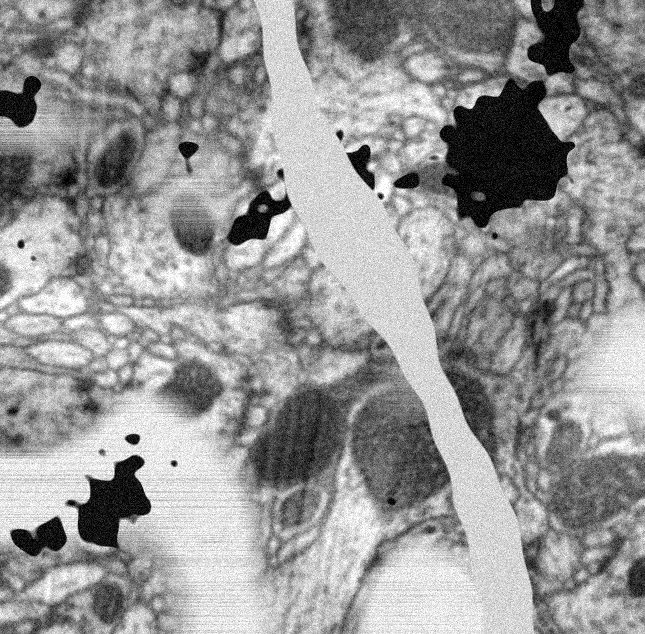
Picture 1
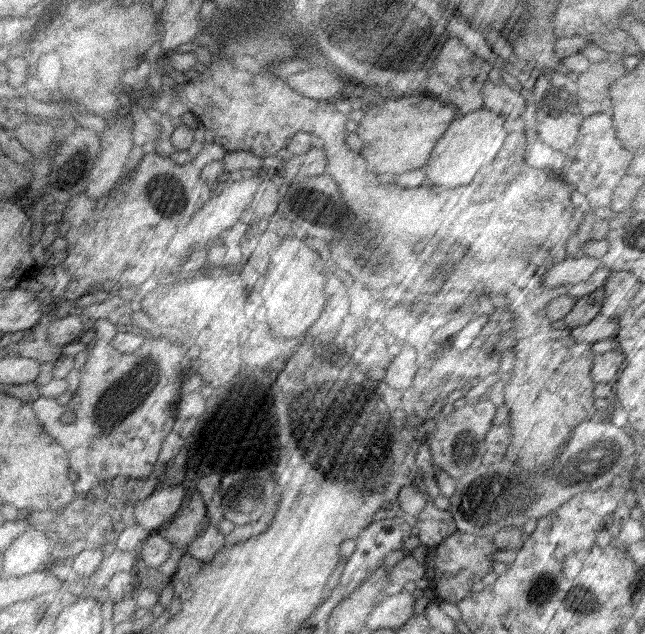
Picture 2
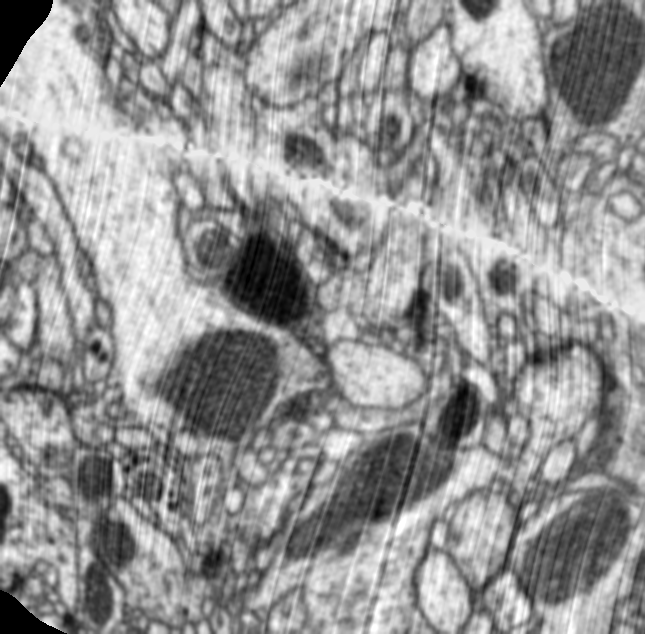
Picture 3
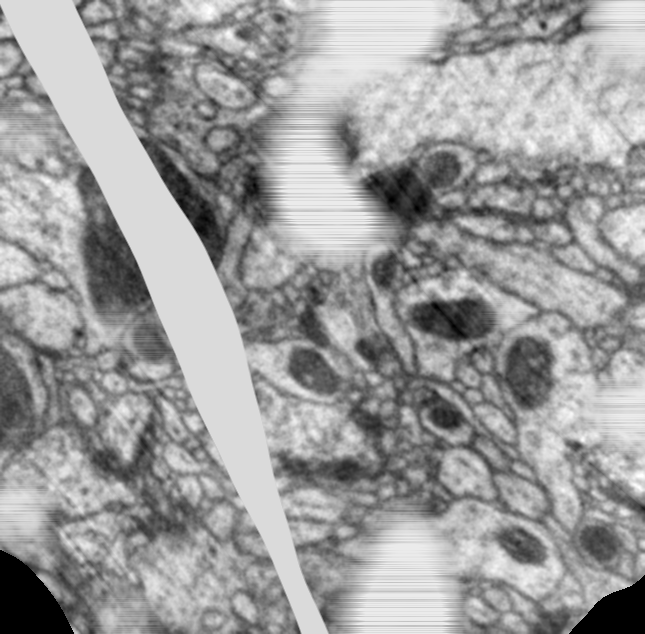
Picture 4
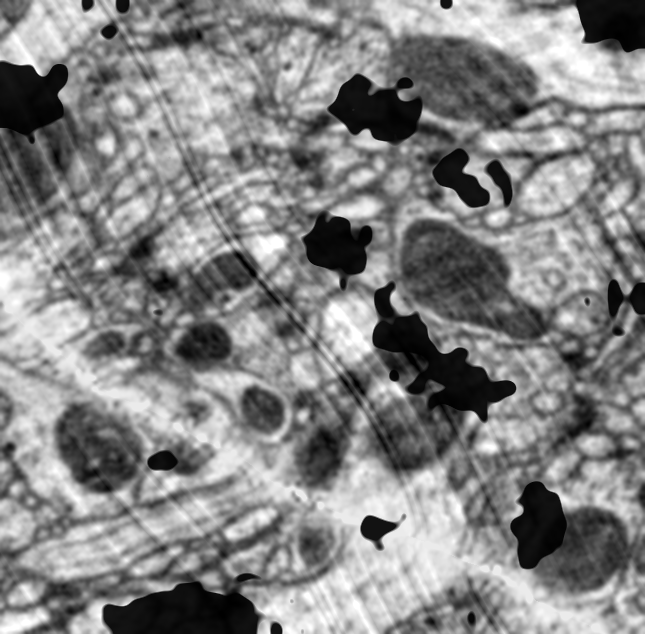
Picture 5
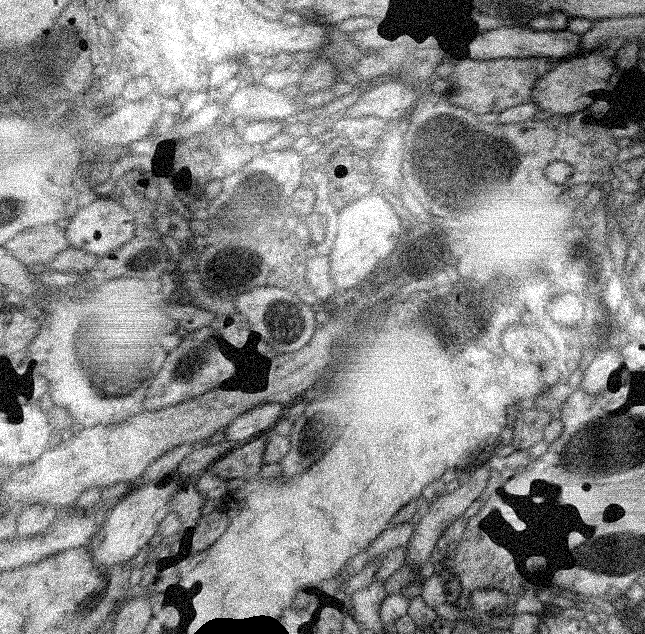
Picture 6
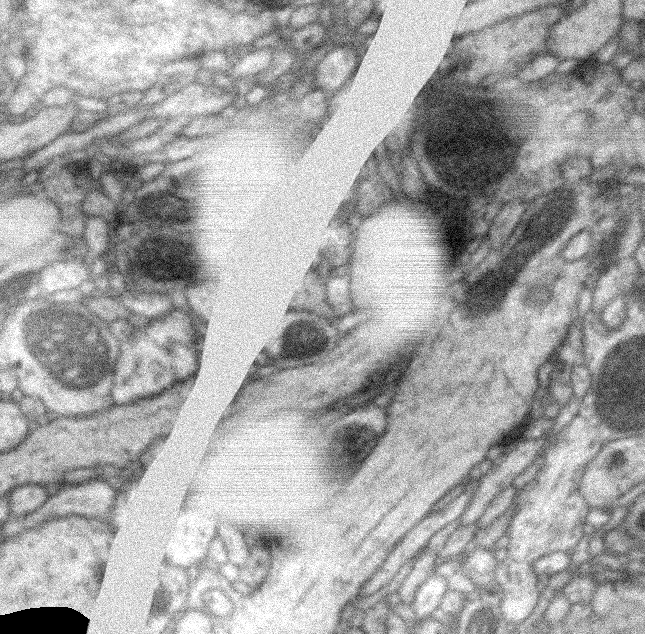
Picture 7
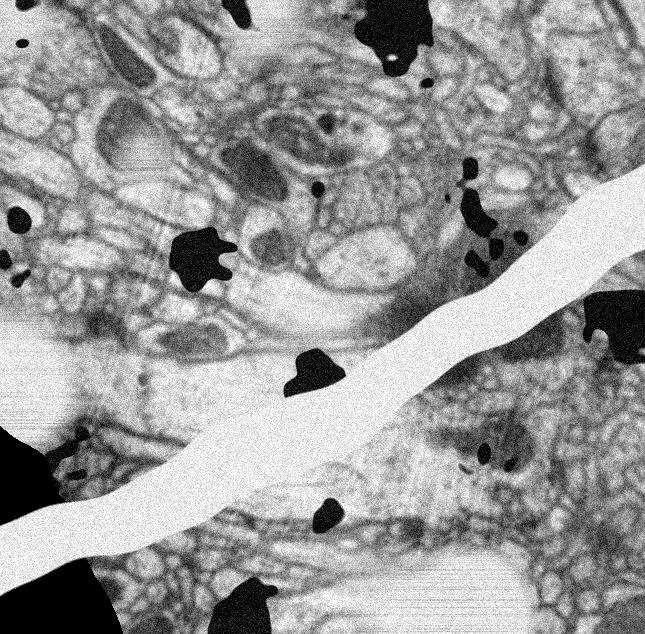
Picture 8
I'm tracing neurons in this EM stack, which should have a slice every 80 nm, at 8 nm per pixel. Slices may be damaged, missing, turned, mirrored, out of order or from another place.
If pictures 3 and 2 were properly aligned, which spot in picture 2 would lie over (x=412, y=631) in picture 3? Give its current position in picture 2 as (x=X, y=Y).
(x=515, y=154)

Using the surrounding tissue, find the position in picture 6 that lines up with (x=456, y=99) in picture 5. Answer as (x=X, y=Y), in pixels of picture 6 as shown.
(x=481, y=0)

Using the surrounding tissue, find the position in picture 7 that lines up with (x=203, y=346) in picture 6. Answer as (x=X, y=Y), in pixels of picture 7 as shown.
(x=152, y=331)

